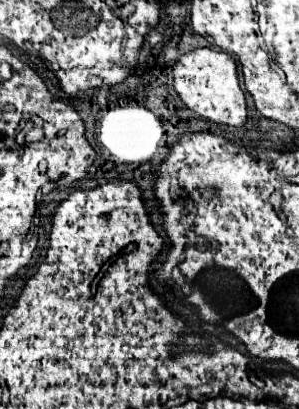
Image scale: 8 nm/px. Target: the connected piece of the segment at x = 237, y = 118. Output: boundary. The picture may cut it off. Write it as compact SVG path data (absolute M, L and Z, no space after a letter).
M195 49L185 53L173 67L173 87L183 103L199 113L203 119L225 123L231 127L241 127L247 121L245 93L239 87L235 59L223 51Z

